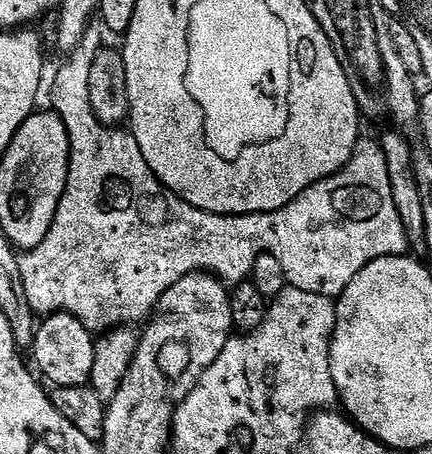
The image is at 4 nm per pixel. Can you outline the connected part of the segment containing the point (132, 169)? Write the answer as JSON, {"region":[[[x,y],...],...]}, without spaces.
{"region":[[[98,25],[88,26],[81,44],[72,54],[66,55],[65,61],[67,63],[60,68],[59,75],[55,78],[55,106],[53,106],[53,110],[54,113],[61,116],[65,138],[69,143],[67,187],[63,193],[61,204],[57,208],[57,216],[49,228],[49,236],[45,236],[45,240],[41,240],[41,244],[37,244],[37,248],[19,254],[21,276],[25,280],[25,296],[29,296],[29,304],[36,315],[71,314],[77,320],[81,320],[81,324],[85,324],[85,328],[91,331],[92,335],[102,336],[108,330],[127,328],[135,324],[131,322],[141,321],[140,323],[142,323],[158,306],[161,296],[165,296],[165,292],[169,292],[169,288],[173,288],[173,284],[177,284],[177,280],[181,280],[190,274],[200,272],[213,274],[224,284],[238,284],[248,281],[253,268],[257,264],[257,256],[262,254],[272,254],[277,256],[277,260],[281,260],[281,268],[285,268],[285,276],[289,286],[301,288],[301,292],[317,292],[326,298],[338,299],[339,295],[345,292],[345,288],[349,288],[349,280],[353,280],[353,276],[357,276],[357,272],[361,272],[361,268],[365,268],[365,264],[369,264],[378,258],[398,258],[408,253],[407,229],[401,224],[397,204],[393,204],[393,188],[389,188],[389,168],[385,168],[383,148],[378,141],[360,140],[355,146],[355,155],[344,164],[341,170],[338,170],[333,176],[323,178],[317,184],[313,184],[305,192],[301,192],[301,196],[294,198],[285,208],[274,210],[268,214],[210,214],[204,210],[193,208],[188,202],[178,198],[155,175],[153,168],[149,168],[145,156],[141,156],[141,144],[137,144],[134,136],[126,129],[101,125],[96,120],[95,113],[91,110],[89,72],[93,68],[93,60],[97,60],[97,52],[104,49],[105,42],[103,42],[102,33],[104,34],[104,31]]]}

